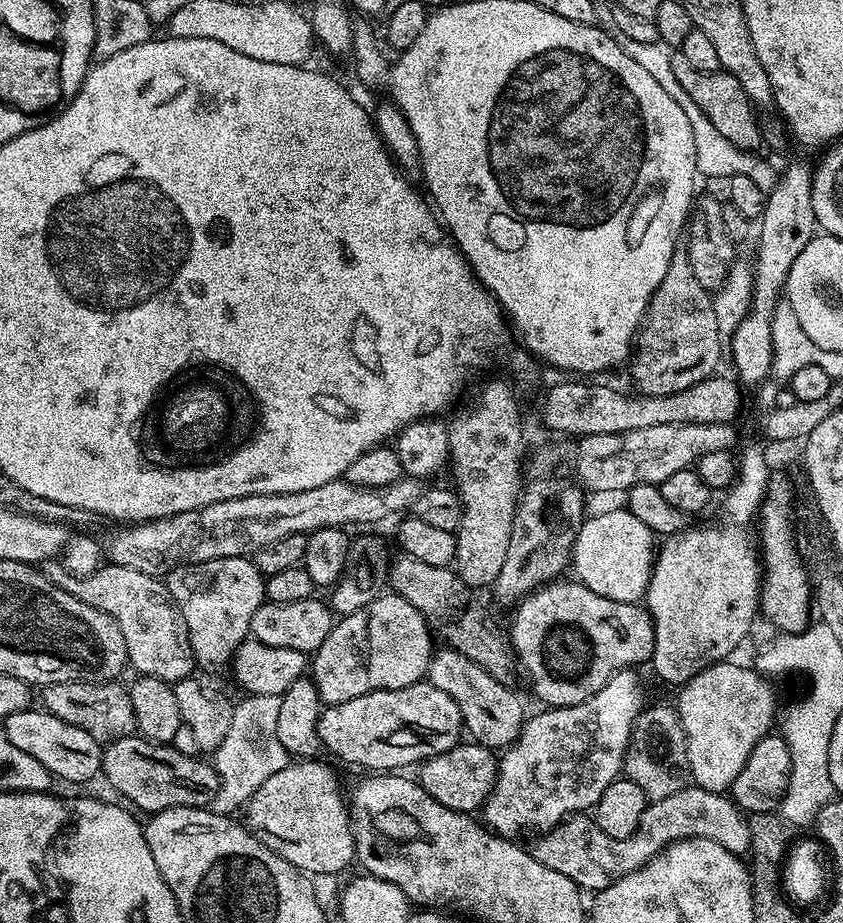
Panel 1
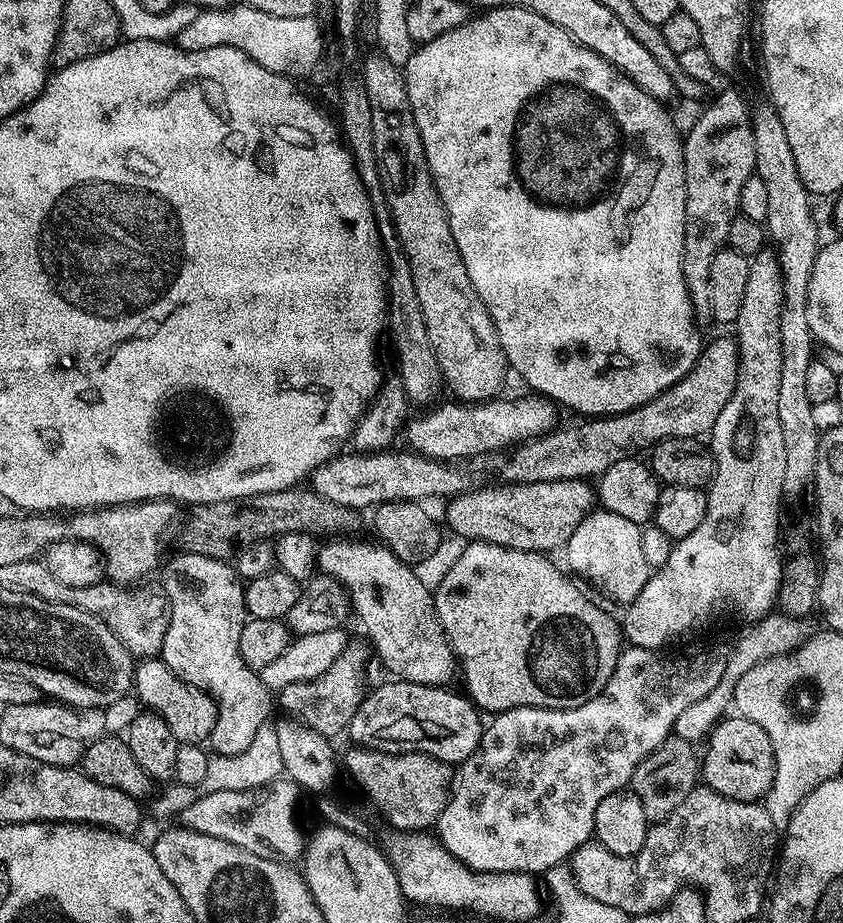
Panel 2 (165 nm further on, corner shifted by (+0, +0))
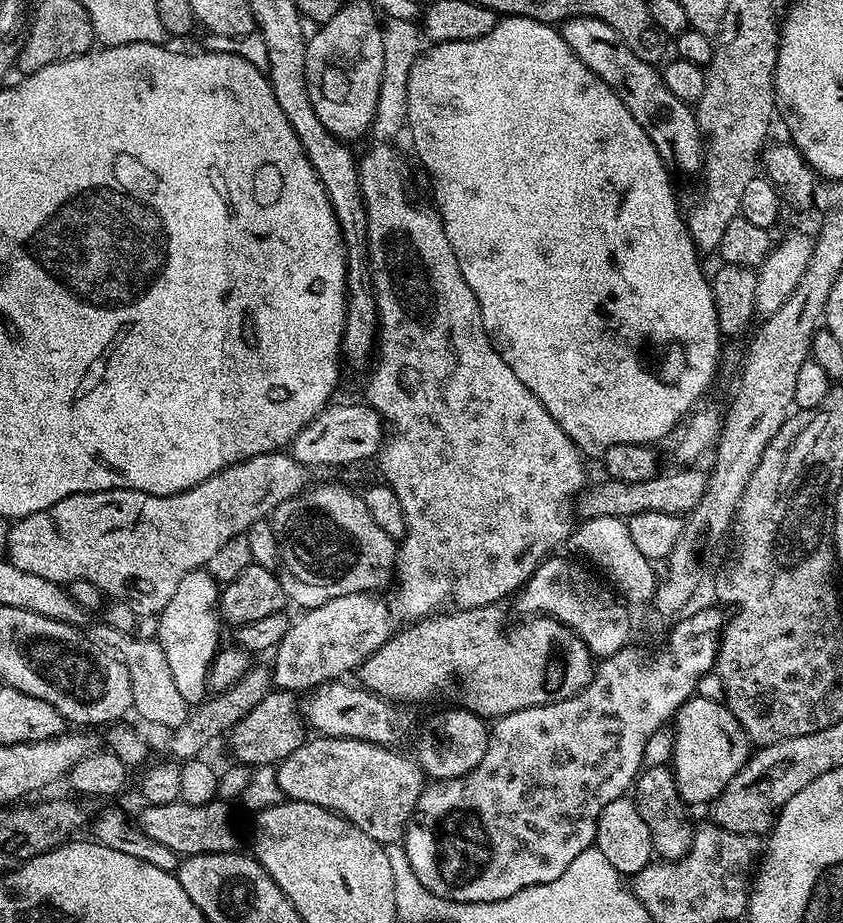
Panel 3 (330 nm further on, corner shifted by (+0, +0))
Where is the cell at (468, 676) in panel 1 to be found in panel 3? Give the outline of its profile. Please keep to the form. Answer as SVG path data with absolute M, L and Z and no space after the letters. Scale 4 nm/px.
M313 483L311 487L300 493L299 496L284 500L275 510L272 511L270 517L272 521L272 529L278 538L278 546L280 547L280 566L278 575L280 578L280 585L284 591L285 597L289 601L292 600L300 607L300 610L307 610L310 608L317 608L319 604L330 602L334 598L342 598L351 592L371 592L375 593L377 590L384 590L384 588L393 583L394 569L396 566L396 550L398 547L397 541L390 538L390 534L385 534L384 531L374 522L374 517L366 511L366 502L363 495L359 491L351 492L348 488L343 488L340 484L316 484Z

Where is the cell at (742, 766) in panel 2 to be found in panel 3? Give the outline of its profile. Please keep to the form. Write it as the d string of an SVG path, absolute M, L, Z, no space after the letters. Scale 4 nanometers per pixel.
M696 694L677 710L674 717L674 733L670 767L676 779L678 794L684 799L685 805L711 805L712 801L718 798L718 794L722 794L722 790L726 790L726 786L734 778L734 774L738 774L738 770L742 770L742 766L748 761L750 741L743 726L738 722L738 718L734 718L727 703Z

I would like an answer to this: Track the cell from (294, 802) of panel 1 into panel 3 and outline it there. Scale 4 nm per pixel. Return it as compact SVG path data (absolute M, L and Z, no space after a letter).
M223 799L211 800L202 806L190 806L183 802L175 804L148 804L138 814L138 827L154 842L170 846L177 856L197 856L203 852L231 852L237 847L236 832L232 829L232 812Z

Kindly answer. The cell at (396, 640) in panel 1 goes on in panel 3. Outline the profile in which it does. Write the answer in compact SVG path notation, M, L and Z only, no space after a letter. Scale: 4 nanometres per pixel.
M269 690L233 727L227 737L228 744L232 747L232 756L237 765L259 766L259 765L279 765L281 760L286 759L298 746L302 746L306 739L306 720L302 715L301 709L296 708L297 697L290 692L279 690Z

